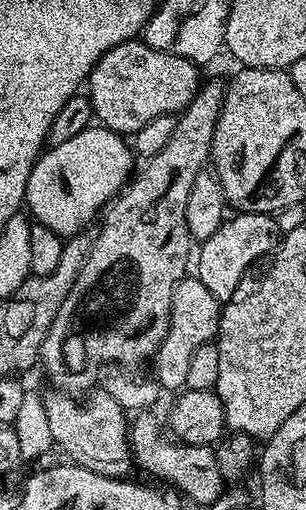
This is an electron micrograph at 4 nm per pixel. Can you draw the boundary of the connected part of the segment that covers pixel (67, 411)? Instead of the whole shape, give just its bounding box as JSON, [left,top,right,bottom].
[41,386,132,478]

